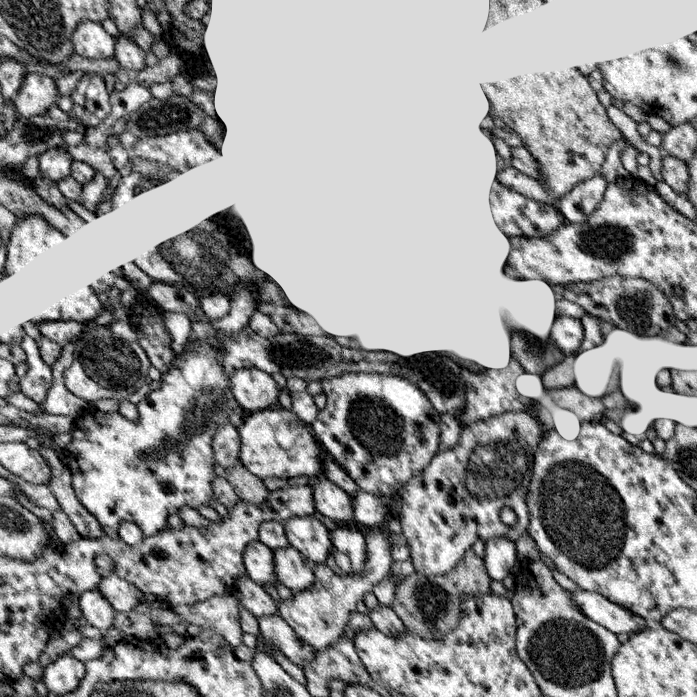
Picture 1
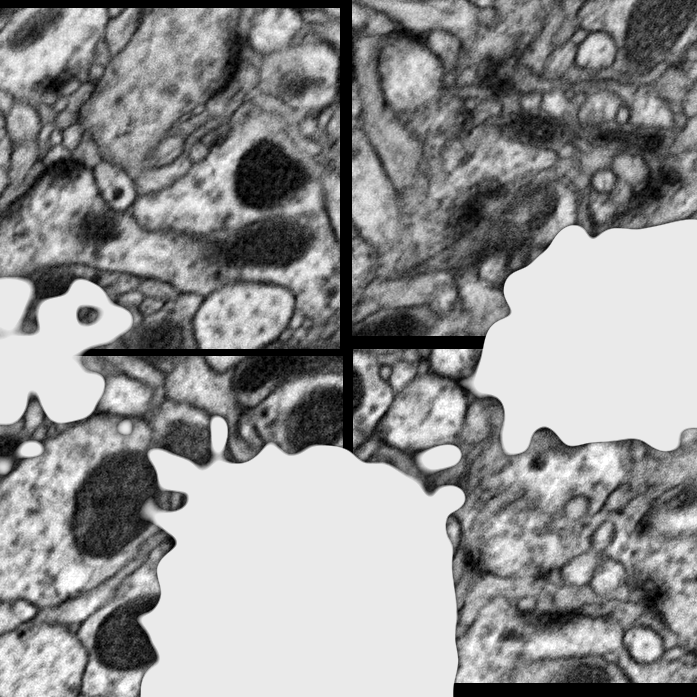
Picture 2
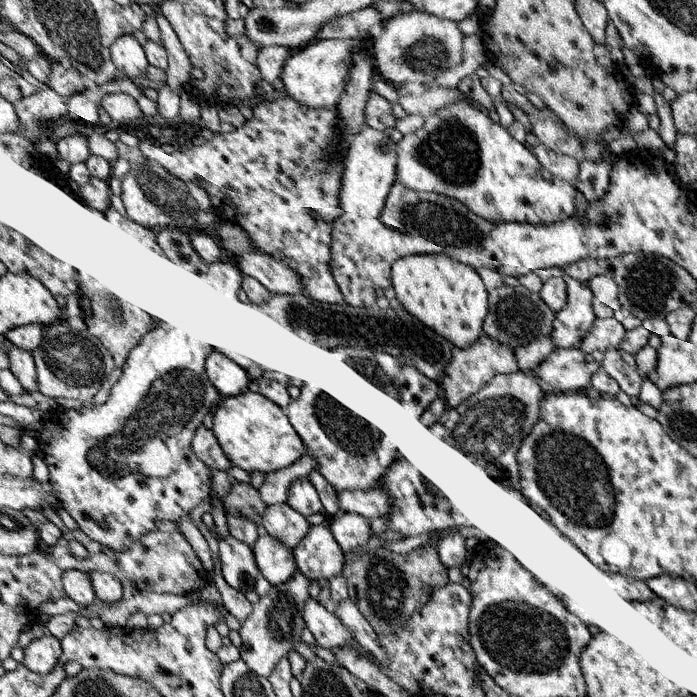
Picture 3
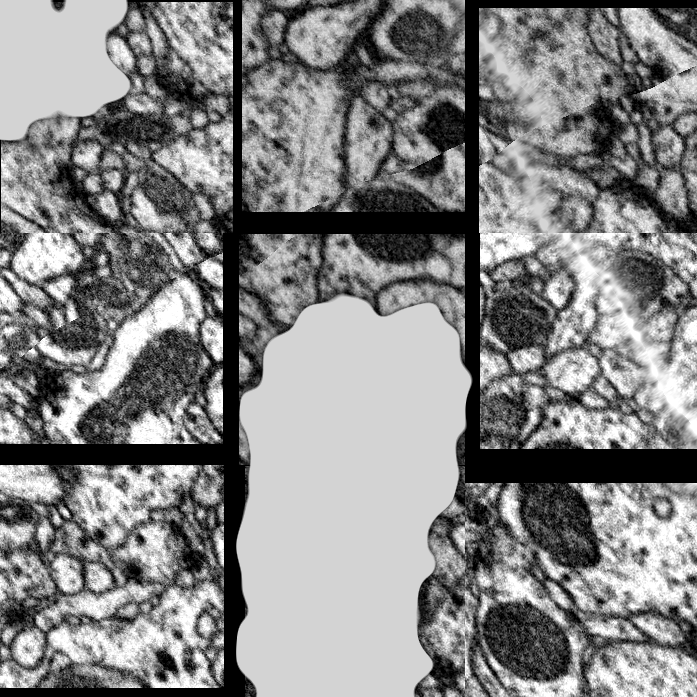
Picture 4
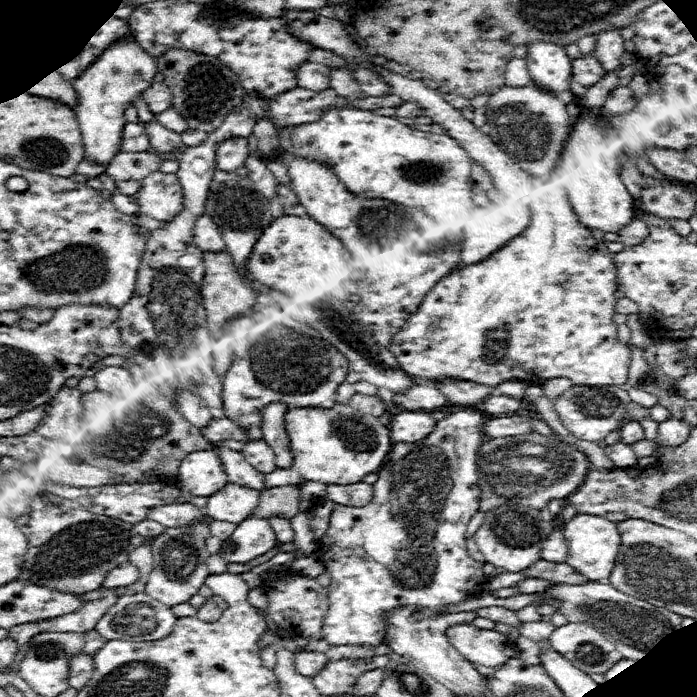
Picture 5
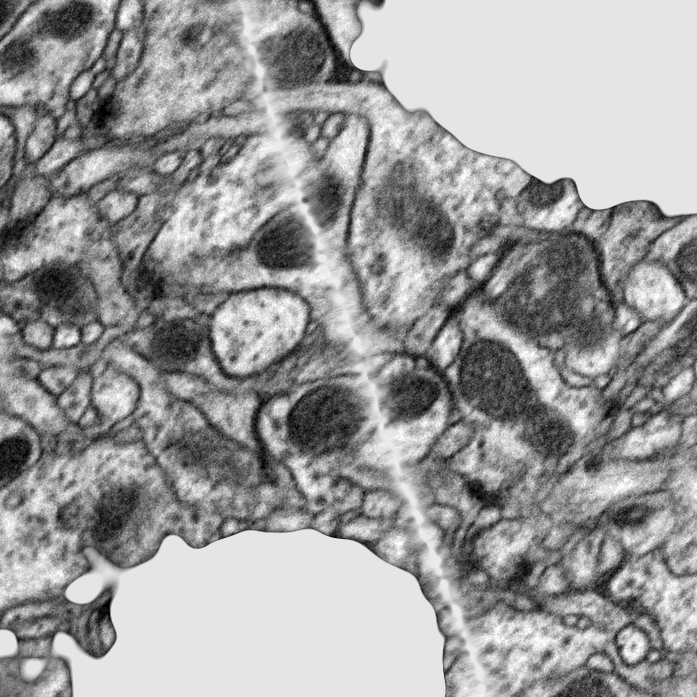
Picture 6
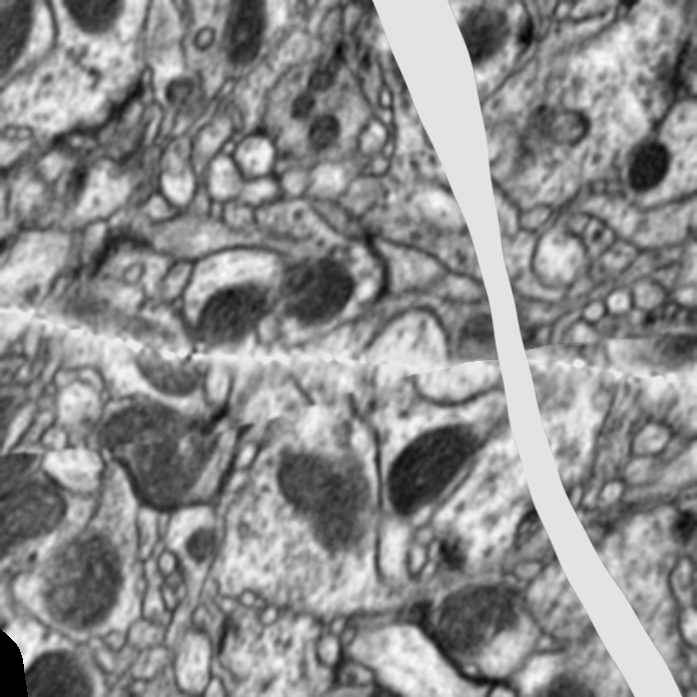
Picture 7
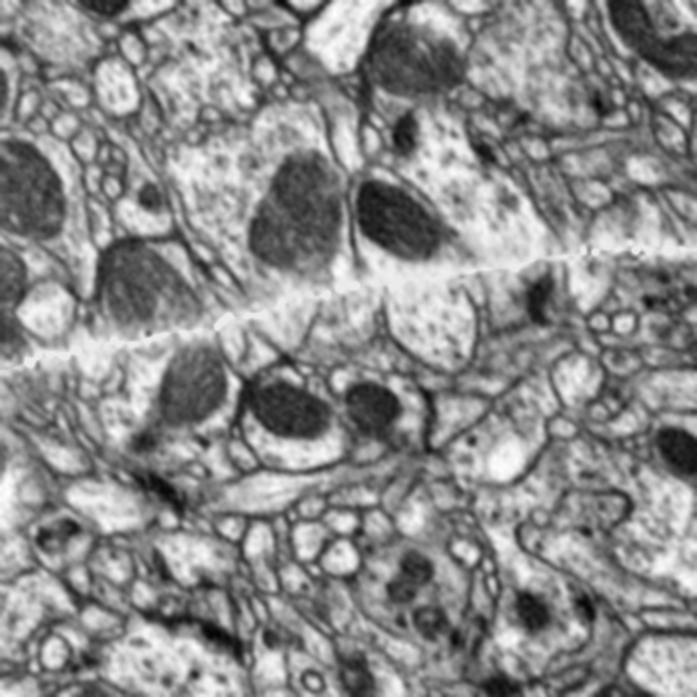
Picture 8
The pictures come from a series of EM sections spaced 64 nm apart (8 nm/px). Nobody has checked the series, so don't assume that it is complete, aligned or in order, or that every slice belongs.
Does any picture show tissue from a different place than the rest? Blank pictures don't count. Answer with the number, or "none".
none

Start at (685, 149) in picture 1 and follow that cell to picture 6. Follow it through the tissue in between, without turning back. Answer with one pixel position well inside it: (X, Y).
(43, 135)

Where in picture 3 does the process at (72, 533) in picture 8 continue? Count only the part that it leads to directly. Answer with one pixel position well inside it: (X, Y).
(0, 531)

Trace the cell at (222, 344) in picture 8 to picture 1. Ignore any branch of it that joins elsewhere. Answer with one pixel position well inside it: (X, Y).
(253, 388)

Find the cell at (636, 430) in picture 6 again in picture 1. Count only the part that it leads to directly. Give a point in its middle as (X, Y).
(16, 457)

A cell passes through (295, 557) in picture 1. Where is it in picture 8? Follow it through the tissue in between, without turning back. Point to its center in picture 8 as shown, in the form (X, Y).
(309, 538)

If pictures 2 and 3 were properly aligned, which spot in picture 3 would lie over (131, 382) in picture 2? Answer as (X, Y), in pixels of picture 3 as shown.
(553, 357)

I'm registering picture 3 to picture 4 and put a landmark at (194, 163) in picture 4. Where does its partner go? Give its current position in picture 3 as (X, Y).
(207, 167)

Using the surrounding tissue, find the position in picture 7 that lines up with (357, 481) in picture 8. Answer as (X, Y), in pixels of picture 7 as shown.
(287, 225)

